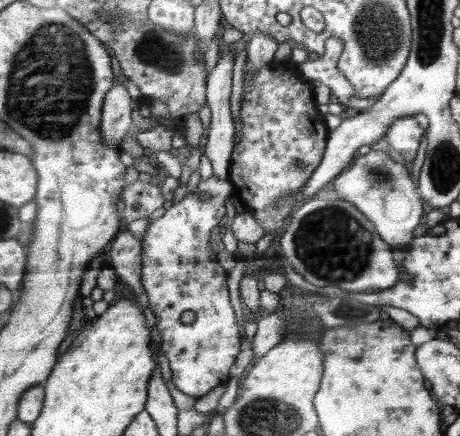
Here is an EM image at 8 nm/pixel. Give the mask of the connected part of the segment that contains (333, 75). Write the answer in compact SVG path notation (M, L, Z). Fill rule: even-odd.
M330 37L325 40L324 55L316 60L306 60L299 64L299 68L306 78L329 86L334 95L338 97L339 104L344 106L345 113L360 114L364 111L353 110L348 106L348 99L353 96L354 86L348 83L348 80L337 70L337 61L342 52L343 43L336 37Z

